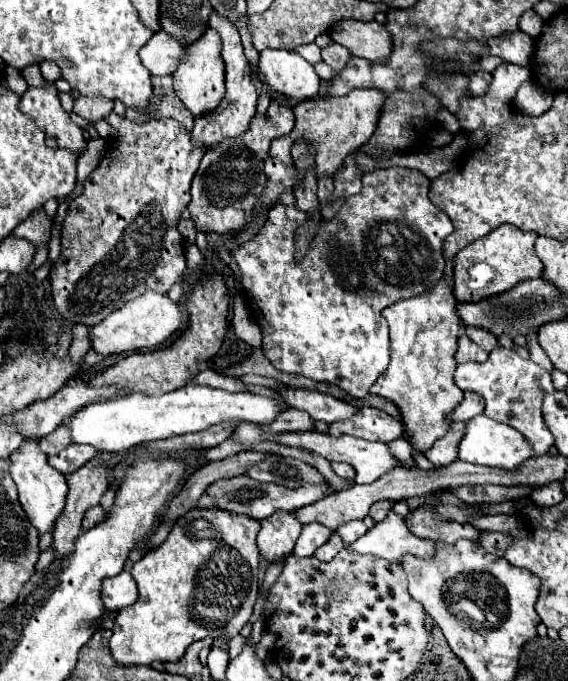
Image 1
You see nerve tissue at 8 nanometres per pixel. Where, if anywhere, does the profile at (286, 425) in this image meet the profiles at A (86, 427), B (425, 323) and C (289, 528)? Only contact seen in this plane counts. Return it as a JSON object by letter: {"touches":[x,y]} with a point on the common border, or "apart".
{"A":{"touches":[275,419]},"B":"apart","C":"apart"}

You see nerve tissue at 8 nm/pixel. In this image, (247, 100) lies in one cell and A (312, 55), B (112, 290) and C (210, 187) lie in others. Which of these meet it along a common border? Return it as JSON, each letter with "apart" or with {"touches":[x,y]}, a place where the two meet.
{"A":"apart","B":{"touches":[192,142]},"C":{"touches":[234,137]}}

